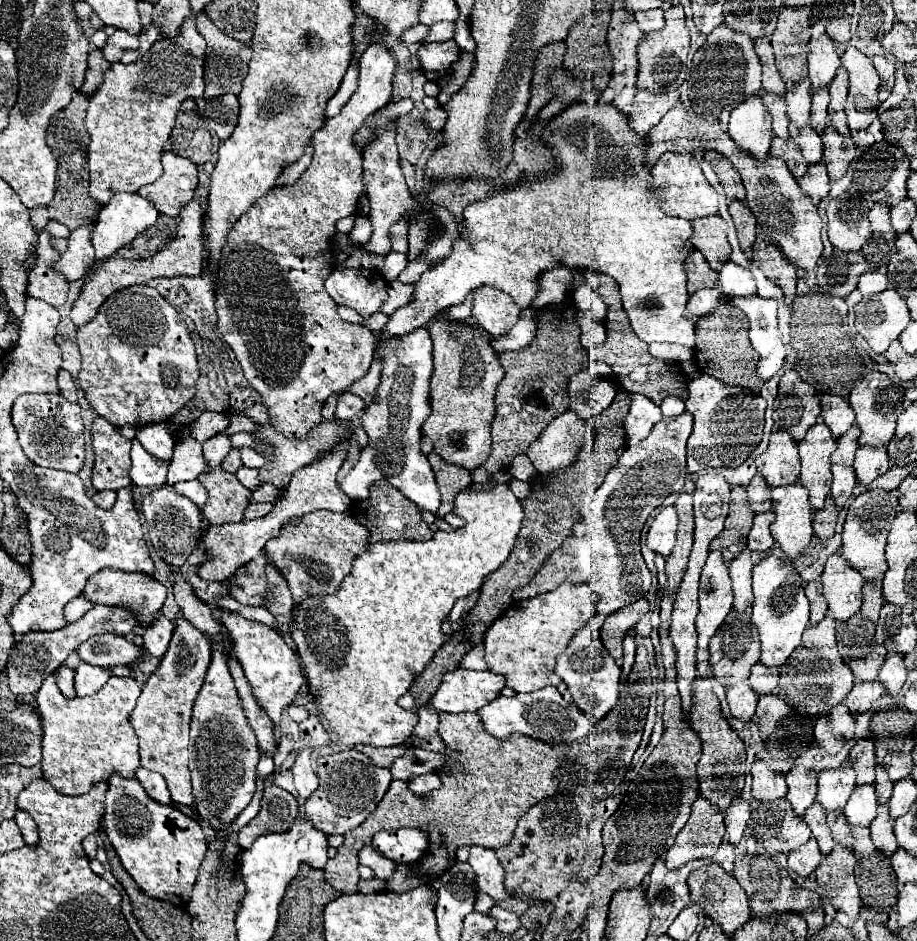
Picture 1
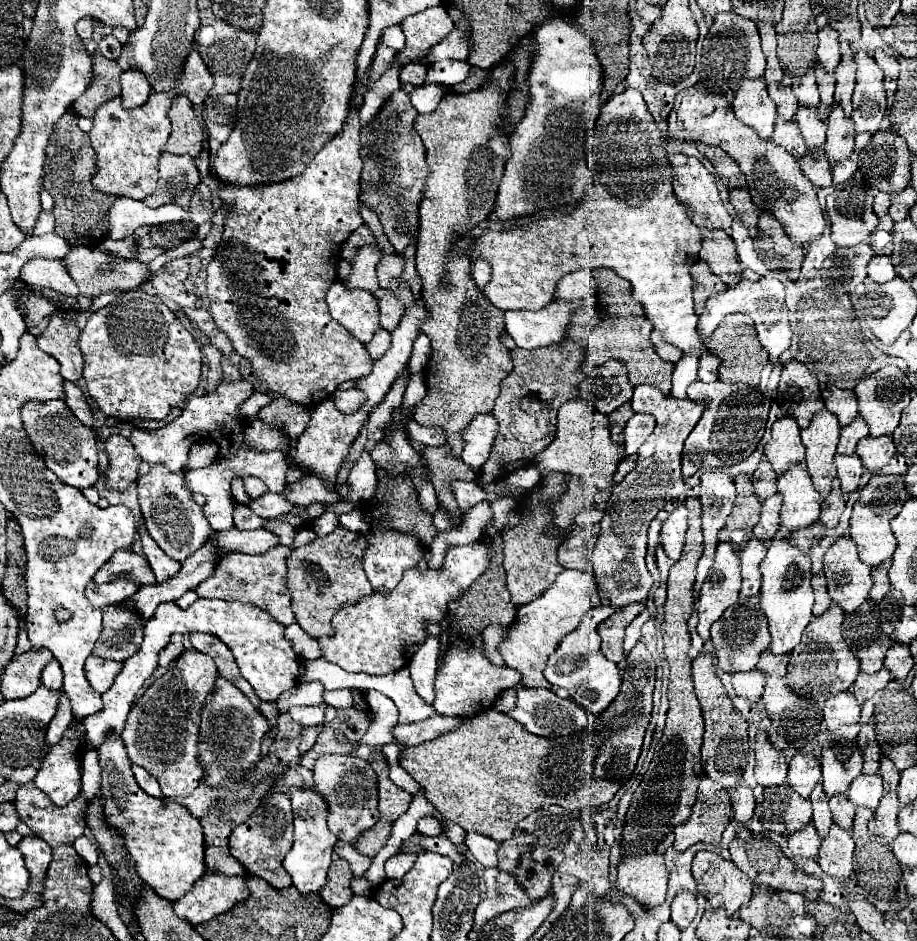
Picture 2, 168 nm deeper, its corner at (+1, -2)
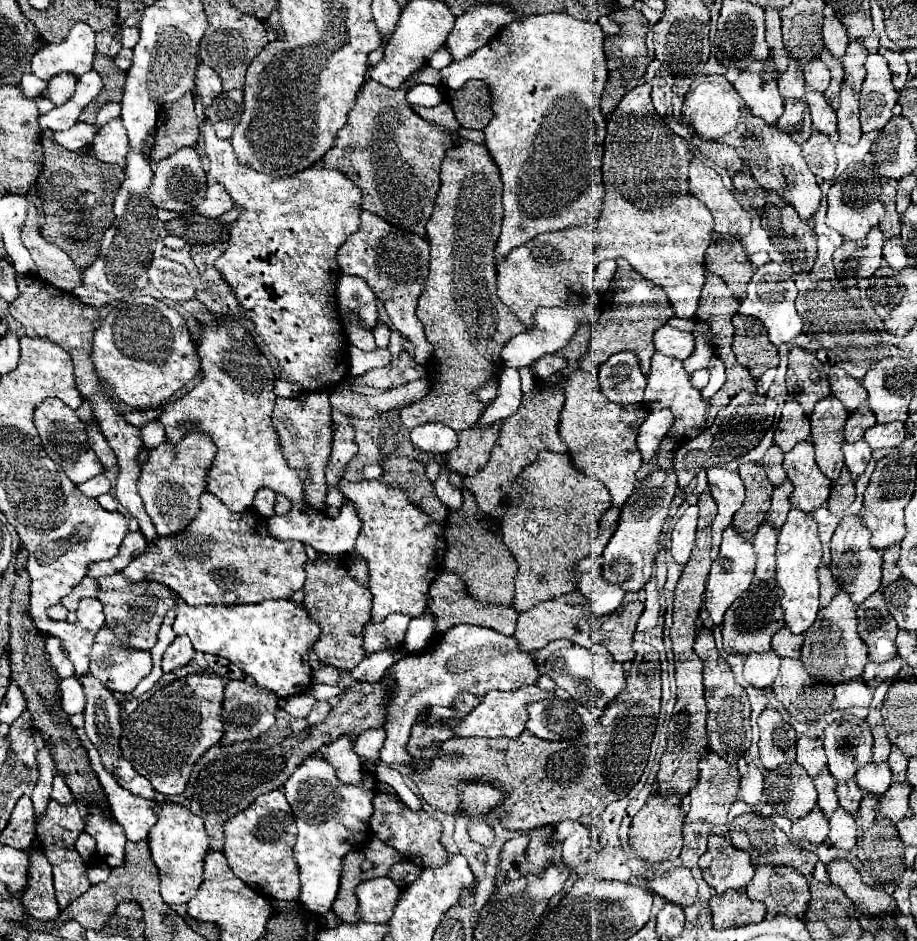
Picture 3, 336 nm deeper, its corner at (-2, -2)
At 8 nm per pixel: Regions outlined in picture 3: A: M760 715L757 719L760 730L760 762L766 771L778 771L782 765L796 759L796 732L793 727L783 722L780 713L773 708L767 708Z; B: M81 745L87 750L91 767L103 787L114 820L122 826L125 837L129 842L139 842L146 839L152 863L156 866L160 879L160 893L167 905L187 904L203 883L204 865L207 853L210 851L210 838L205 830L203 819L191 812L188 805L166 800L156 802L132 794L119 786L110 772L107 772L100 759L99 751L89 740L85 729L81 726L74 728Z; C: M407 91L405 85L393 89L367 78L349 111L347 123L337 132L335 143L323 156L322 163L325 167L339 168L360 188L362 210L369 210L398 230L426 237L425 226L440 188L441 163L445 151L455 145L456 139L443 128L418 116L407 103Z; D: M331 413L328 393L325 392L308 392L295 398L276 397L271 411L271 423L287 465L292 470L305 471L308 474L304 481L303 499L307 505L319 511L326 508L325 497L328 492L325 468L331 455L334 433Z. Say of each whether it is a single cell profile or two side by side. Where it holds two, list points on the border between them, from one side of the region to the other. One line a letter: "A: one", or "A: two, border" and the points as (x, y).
A: one
B: two, border (157, 802), (151, 807), (155, 821), (151, 825), (146, 838)
C: one
D: one

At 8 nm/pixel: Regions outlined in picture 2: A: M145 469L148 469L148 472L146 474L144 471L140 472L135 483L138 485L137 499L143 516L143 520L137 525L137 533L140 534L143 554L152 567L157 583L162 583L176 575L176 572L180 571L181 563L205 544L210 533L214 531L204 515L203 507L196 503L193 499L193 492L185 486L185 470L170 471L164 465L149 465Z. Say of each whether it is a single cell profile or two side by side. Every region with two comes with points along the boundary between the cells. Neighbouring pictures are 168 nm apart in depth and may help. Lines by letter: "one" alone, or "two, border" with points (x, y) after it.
A: two, border (144, 520), (145, 528), (151, 538), (168, 555), (180, 563)

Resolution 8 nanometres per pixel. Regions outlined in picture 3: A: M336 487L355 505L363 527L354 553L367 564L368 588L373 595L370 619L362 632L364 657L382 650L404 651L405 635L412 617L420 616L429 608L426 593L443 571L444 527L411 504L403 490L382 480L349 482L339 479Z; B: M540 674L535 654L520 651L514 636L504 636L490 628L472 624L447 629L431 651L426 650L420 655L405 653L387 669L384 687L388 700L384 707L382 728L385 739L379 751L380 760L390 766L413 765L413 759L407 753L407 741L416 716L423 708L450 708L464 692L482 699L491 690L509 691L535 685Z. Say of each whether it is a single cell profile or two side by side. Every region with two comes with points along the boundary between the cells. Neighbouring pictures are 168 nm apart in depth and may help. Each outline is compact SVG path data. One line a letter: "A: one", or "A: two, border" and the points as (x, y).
A: two, border (411, 617), (407, 613), (391, 612), (382, 620), (375, 621), (372, 618), (370, 619)
B: one

